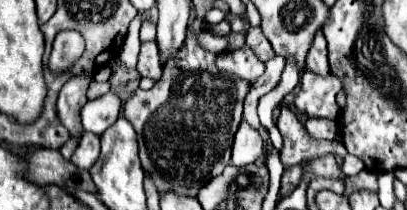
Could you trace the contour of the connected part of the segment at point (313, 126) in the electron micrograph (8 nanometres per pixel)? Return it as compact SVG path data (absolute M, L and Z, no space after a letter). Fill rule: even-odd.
M307 119L307 131L315 139L335 139L337 137L337 121L333 119Z

